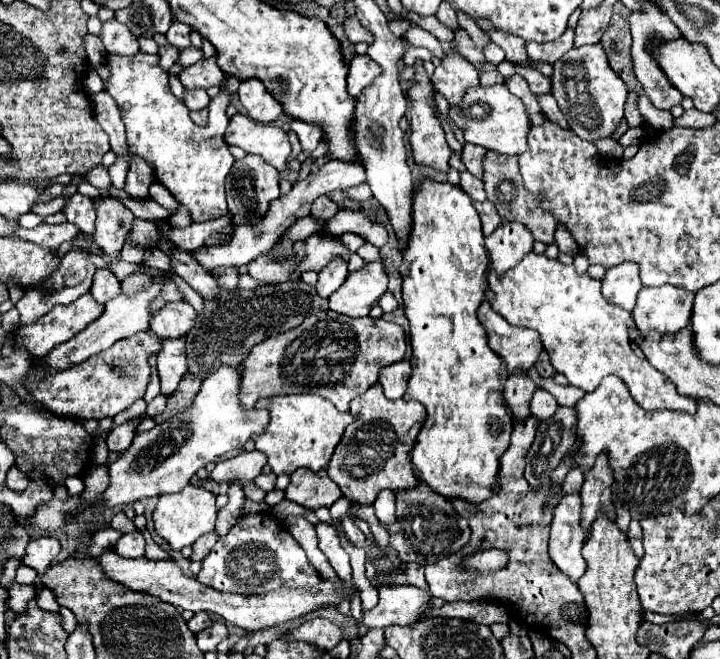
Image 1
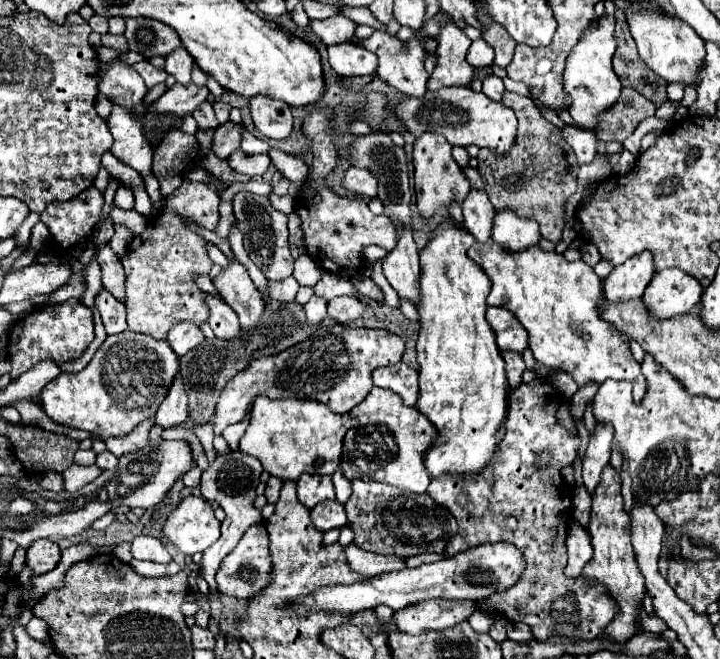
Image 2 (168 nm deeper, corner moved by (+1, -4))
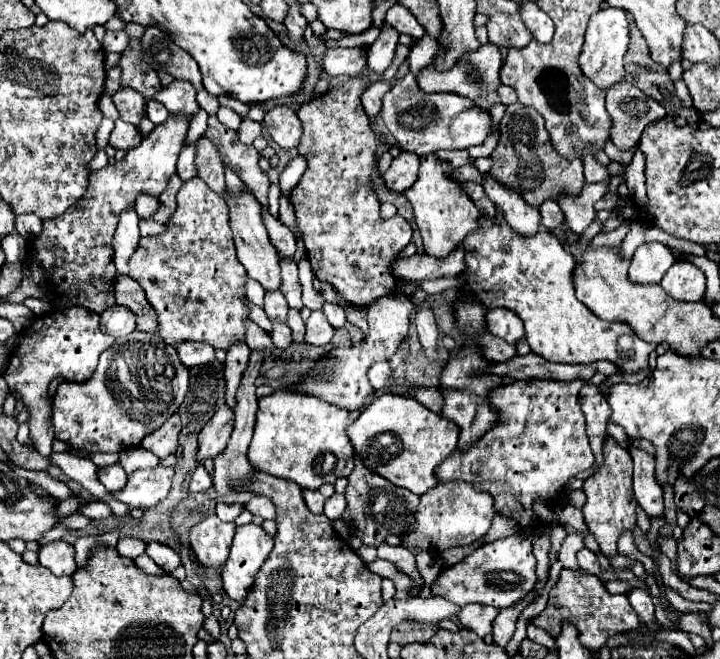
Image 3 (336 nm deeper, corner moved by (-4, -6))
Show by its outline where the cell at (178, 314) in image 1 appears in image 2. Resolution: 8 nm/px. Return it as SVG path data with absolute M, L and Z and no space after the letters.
M190 321L174 325L174 329L170 329L170 333L168 333L168 345L180 357L186 355L188 351L192 351L194 347L198 347L202 341L204 341L202 331L196 325L190 325Z

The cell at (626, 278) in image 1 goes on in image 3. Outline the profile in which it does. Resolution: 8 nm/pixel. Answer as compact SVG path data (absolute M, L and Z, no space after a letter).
M657 241L643 243L637 247L631 259L627 279L639 285L657 285L673 263L675 263L675 255L667 245L657 243Z

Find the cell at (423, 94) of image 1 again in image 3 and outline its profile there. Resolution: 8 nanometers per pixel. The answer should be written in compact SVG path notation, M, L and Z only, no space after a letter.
M435 153L425 155L419 159L419 177L405 191L405 197L411 201L417 227L423 237L425 253L433 257L445 257L449 251L453 251L469 233L477 229L477 221L481 217L475 203L469 199L469 195L463 191L463 183L453 177L453 165L445 159L439 159Z

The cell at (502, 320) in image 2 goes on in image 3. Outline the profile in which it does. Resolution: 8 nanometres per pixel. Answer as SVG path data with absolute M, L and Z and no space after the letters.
M501 307L489 309L487 327L489 327L491 335L501 337L503 341L507 341L511 345L515 345L523 337L523 321L515 313L503 311Z

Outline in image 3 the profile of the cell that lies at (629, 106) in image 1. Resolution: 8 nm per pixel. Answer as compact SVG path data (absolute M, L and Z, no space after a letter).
M627 81L615 85L615 89L611 87L611 95L607 95L607 113L611 115L611 141L623 151L639 143L643 129L651 121L667 115L663 105Z

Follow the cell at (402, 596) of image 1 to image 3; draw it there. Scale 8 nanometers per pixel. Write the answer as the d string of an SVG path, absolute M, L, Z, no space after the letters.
M471 603L461 607L457 619L465 629L475 631L479 637L485 637L491 633L491 623L497 617L499 609L489 607L489 605L481 605L481 603Z

